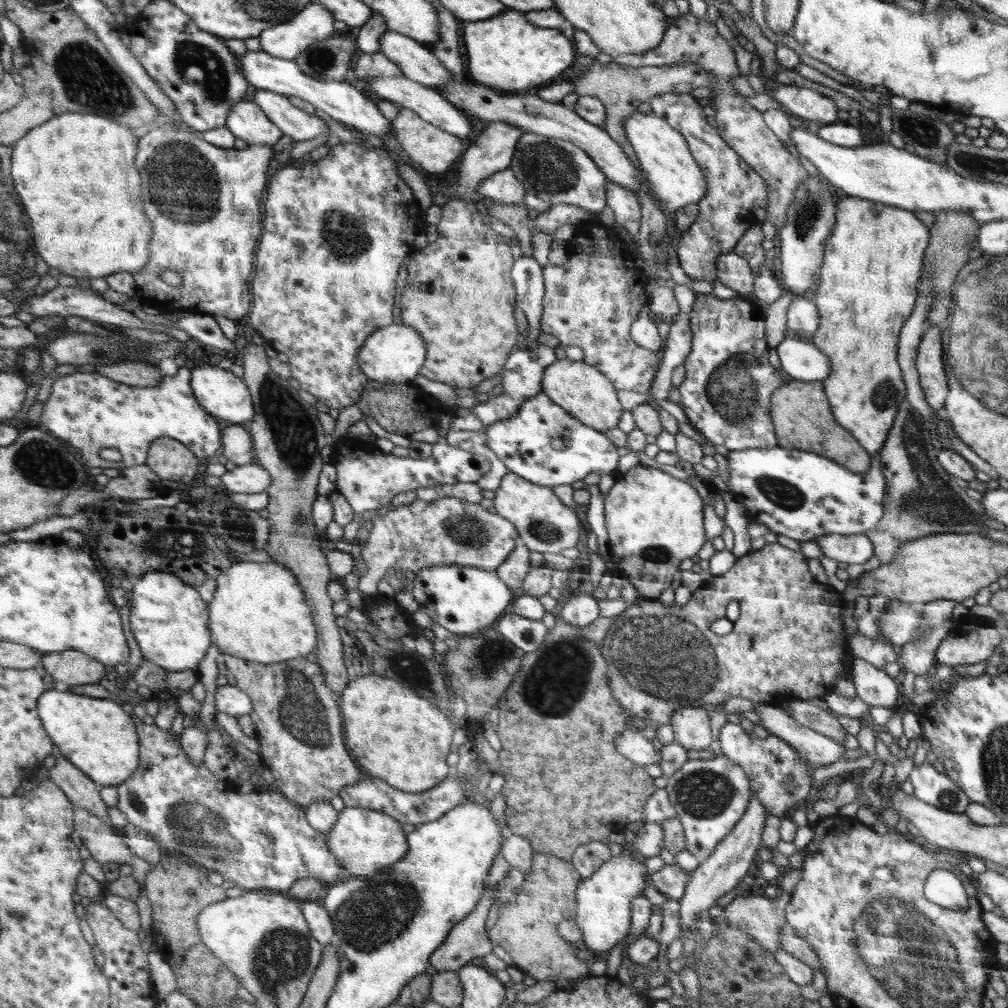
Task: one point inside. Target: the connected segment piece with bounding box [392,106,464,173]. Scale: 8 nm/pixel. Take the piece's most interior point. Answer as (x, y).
(425, 145)

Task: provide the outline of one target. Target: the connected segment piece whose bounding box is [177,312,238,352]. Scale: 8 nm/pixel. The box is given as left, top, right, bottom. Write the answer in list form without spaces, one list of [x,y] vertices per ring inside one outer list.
[[[197,312],[186,313],[178,321],[177,328],[186,331],[192,337],[196,337],[204,345],[208,344],[216,348],[238,352],[234,341],[222,332],[220,324],[213,315],[201,315]]]

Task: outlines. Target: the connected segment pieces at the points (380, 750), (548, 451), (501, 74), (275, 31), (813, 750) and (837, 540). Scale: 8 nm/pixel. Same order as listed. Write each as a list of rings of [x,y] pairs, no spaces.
[[[368,674],[358,676],[340,698],[347,730],[347,748],[364,766],[368,775],[387,781],[404,792],[424,792],[444,782],[450,773],[446,756],[450,754],[452,728],[444,712],[420,698],[398,682]]]
[[[542,391],[526,399],[518,407],[516,415],[490,424],[485,433],[486,445],[496,453],[497,457],[500,457],[500,460],[504,461],[504,465],[510,472],[545,487],[572,484],[577,480],[583,480],[588,474],[600,474],[601,476],[613,474],[620,460],[616,444],[604,436],[604,431],[584,425],[582,421],[577,420],[567,409],[556,404]]]
[[[517,9],[488,20],[464,21],[463,28],[469,68],[466,78],[472,76],[497,91],[534,92],[560,78],[574,62],[574,46],[560,34],[561,28],[540,28]]]
[[[312,1],[292,20],[267,28],[260,34],[260,50],[286,60],[295,60],[314,41],[335,35],[334,21],[331,9]]]
[[[754,703],[756,712],[752,717],[755,721],[764,725],[767,732],[772,735],[779,736],[780,739],[787,741],[792,745],[797,752],[807,761],[808,765],[812,766],[813,772],[815,769],[823,765],[831,765],[835,762],[843,760],[843,754],[846,752],[846,746],[842,743],[820,734],[806,726],[800,726],[794,719],[792,719],[781,706],[766,705],[765,703]]]
[[[826,535],[814,540],[828,558],[848,564],[863,564],[874,556],[874,545],[864,535]]]

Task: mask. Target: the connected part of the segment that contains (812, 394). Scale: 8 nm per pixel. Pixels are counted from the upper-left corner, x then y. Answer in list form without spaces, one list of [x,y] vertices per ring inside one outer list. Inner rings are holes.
[[[792,378],[791,382],[784,384],[780,392],[772,396],[772,420],[776,420],[776,432],[780,432],[780,446],[820,452],[820,456],[835,460],[855,473],[870,471],[873,463],[870,453],[834,419],[824,383],[808,384],[796,378]]]

